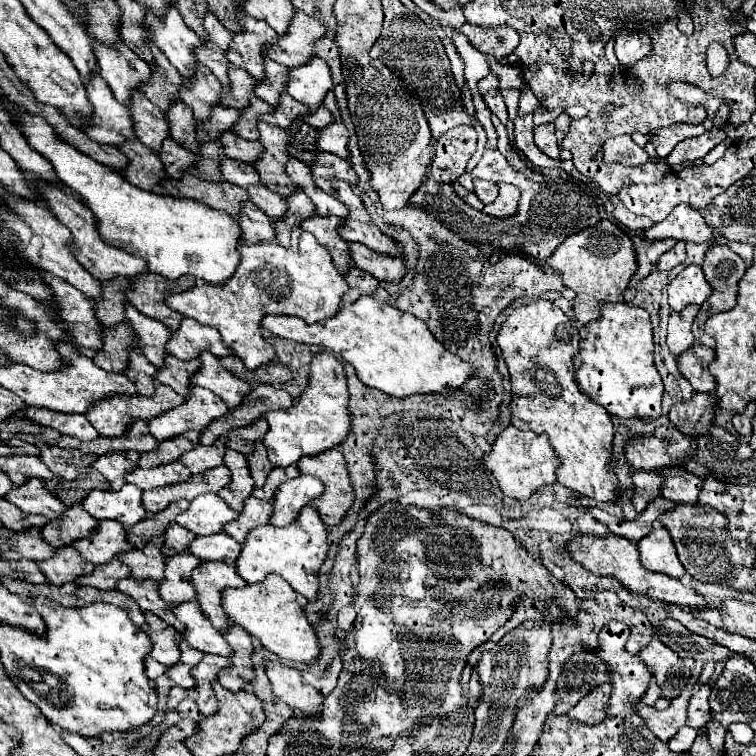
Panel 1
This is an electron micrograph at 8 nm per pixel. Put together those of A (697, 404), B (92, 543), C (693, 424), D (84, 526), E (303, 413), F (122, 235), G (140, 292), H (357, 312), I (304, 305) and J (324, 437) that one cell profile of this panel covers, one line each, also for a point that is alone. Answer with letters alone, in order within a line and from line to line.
A C
B
D
E J
F
G
H
I

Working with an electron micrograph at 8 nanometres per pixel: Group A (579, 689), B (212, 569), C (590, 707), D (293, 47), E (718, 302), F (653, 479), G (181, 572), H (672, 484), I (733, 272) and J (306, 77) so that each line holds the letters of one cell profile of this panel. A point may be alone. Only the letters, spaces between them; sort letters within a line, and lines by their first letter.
A
B
C
D
E I
F
G
H
J

